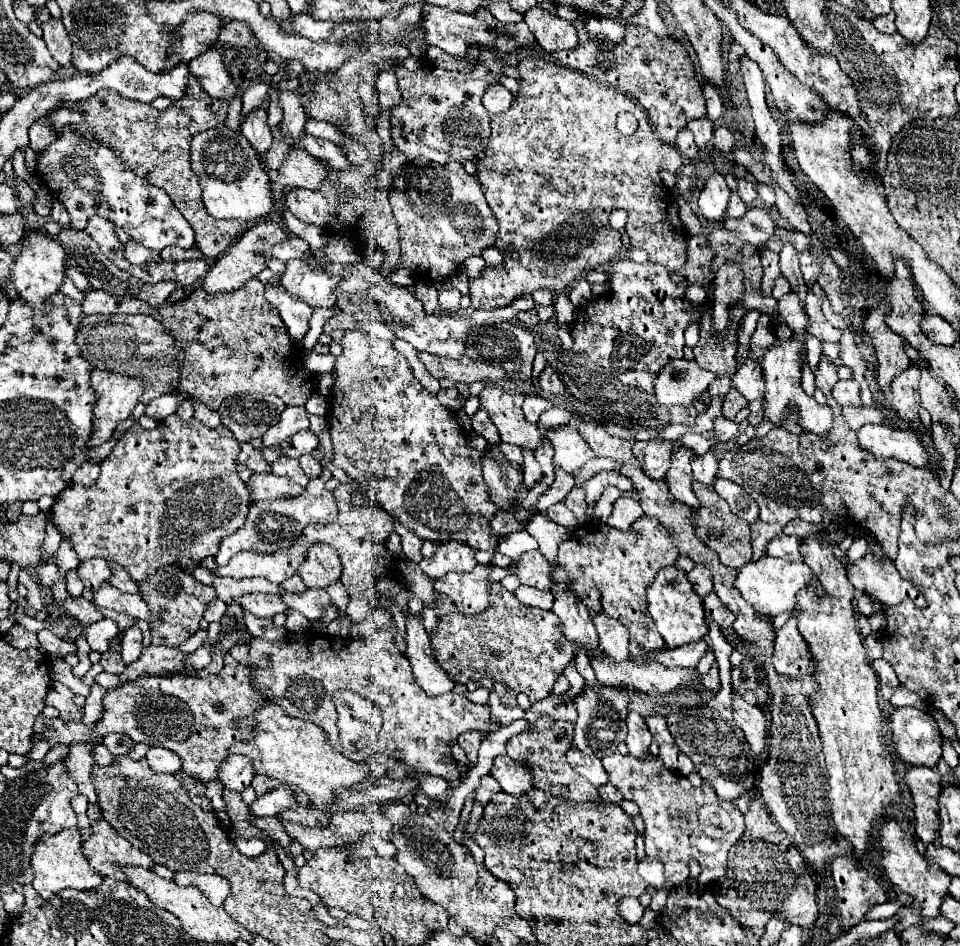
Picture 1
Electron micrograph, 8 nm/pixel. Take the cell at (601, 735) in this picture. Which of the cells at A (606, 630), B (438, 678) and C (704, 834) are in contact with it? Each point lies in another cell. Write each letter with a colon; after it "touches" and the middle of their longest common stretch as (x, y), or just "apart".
A: apart
B: apart
C: touches (609, 754)

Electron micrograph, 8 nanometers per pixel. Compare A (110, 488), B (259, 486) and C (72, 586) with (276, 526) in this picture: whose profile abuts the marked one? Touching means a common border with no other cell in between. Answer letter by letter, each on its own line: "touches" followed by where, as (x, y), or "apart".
A: touches (235, 530)
B: touches (281, 498)
C: apart

